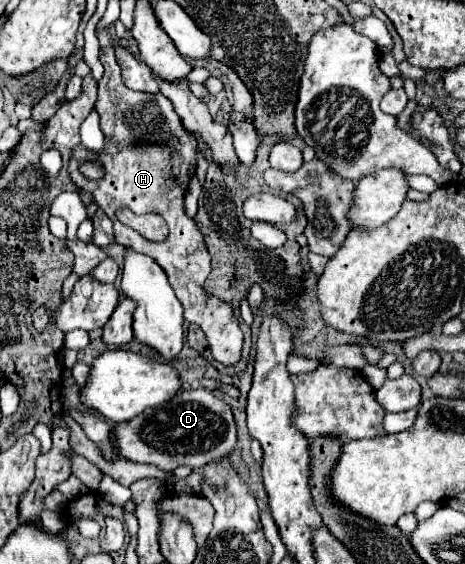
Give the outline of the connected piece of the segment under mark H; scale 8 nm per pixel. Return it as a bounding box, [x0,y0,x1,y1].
[69,138,243,366]

